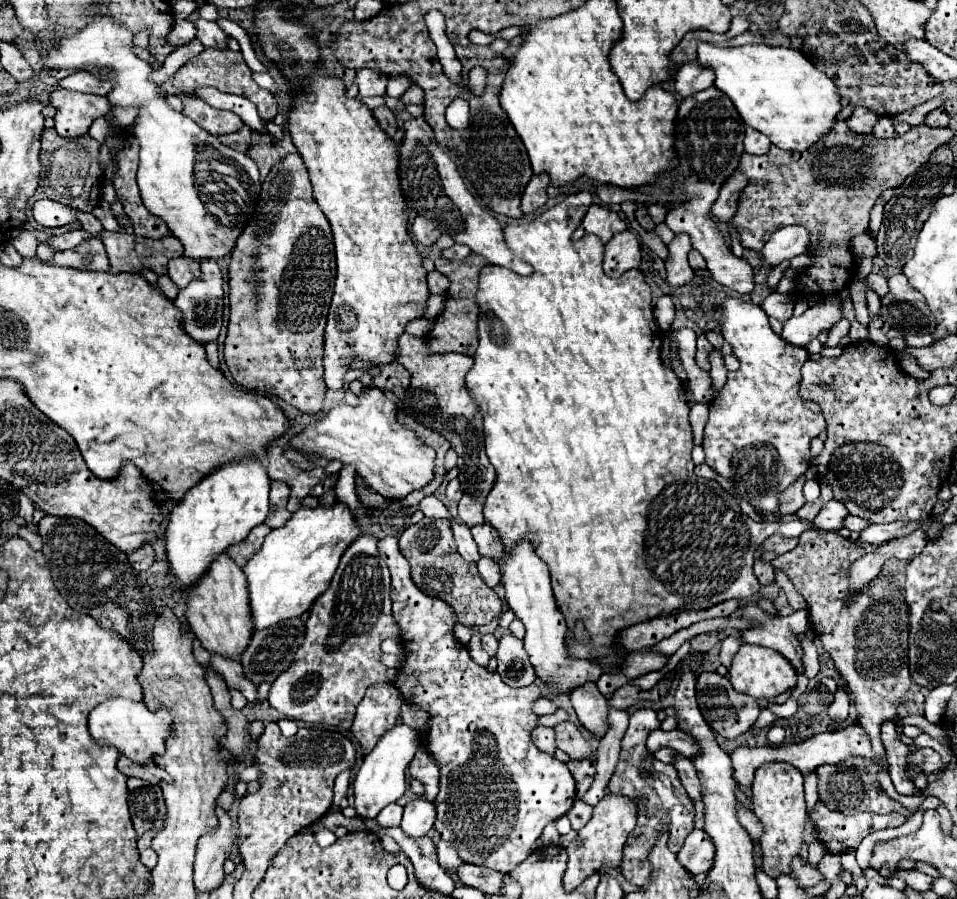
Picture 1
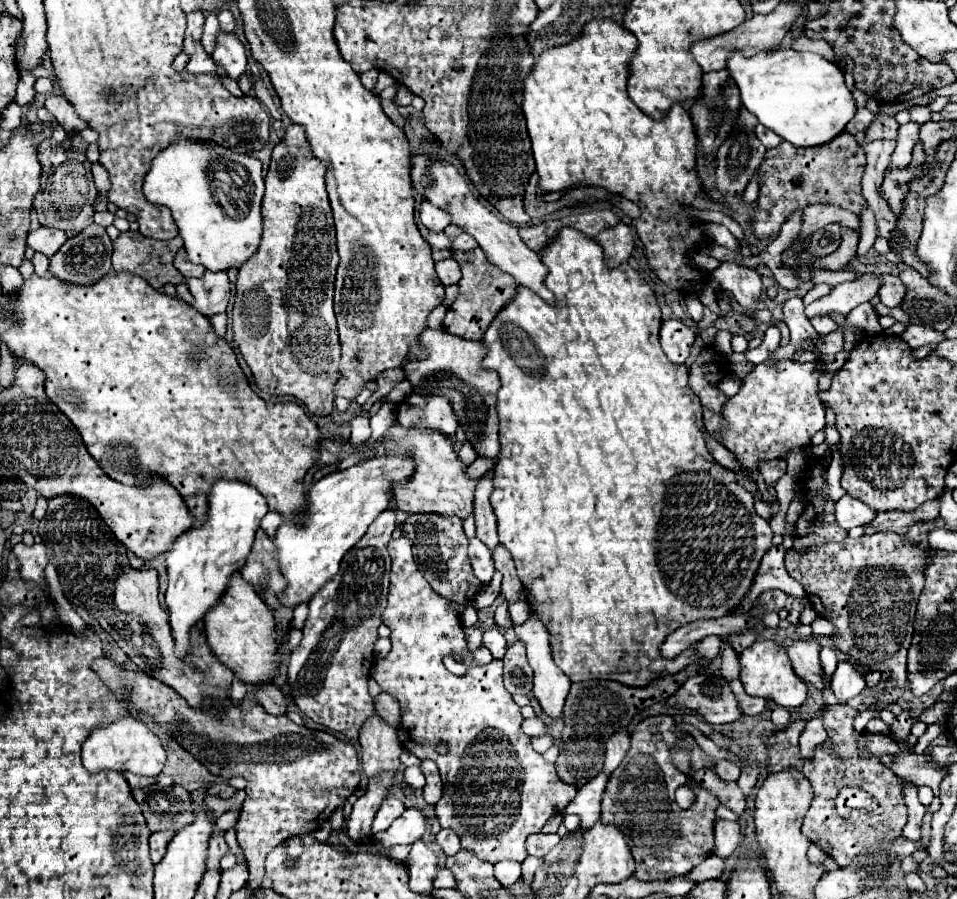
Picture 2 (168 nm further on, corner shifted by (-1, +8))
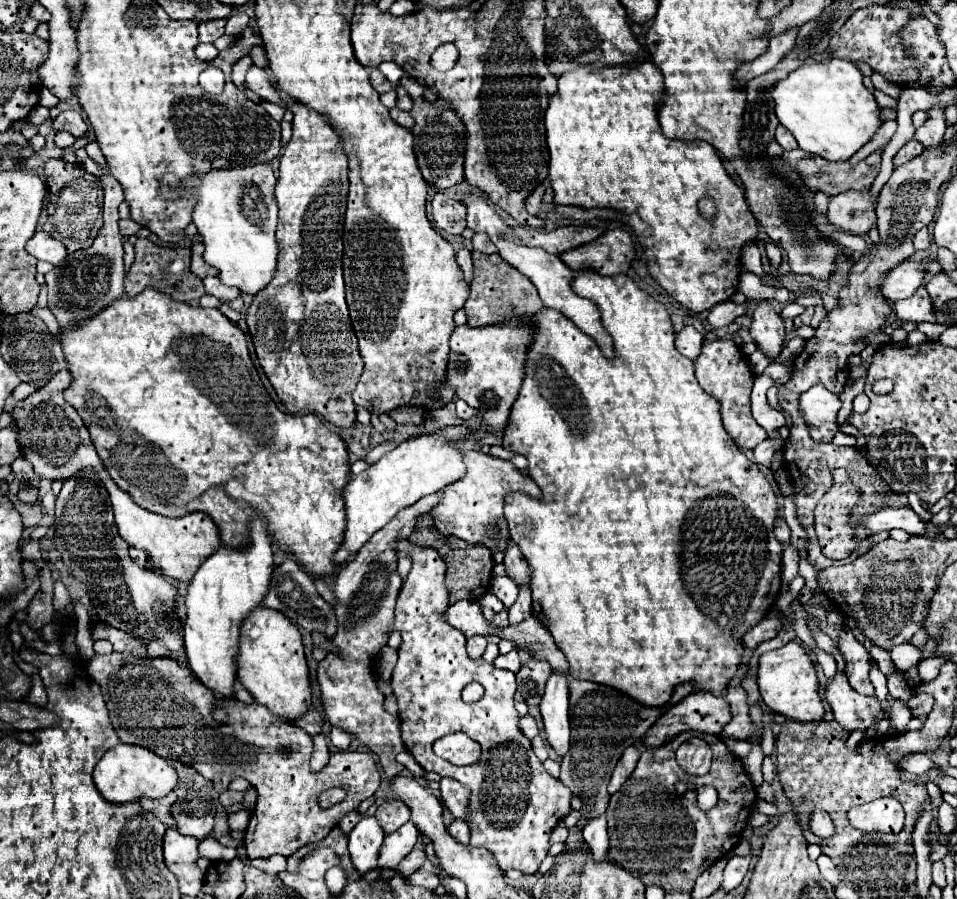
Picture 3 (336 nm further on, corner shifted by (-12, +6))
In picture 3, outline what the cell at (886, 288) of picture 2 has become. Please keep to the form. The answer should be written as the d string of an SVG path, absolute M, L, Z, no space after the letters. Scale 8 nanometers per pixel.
M920 286L912 298L894 302L892 306L894 314L904 322L936 322L932 300L924 286Z

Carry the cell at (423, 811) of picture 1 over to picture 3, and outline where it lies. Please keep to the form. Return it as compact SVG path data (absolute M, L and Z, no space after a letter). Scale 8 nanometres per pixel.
M406 822L400 830L396 830L392 834L386 834L384 844L380 848L378 866L394 870L398 866L398 862L408 852L412 852L412 848L416 844L416 838L418 838L418 830L416 830L416 826L412 822Z

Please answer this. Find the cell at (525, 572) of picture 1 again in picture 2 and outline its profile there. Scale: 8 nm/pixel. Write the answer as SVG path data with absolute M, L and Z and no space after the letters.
M521 588L519 598L521 598L521 600L527 600L529 606L531 606L531 616L529 616L529 620L527 620L523 626L515 628L515 634L517 634L519 640L523 640L523 642L527 644L527 658L529 658L529 664L531 664L533 674L535 674L535 676L533 676L533 684L535 684L535 686L533 686L533 694L535 694L535 698L539 700L543 712L549 714L551 718L557 718L557 716L563 712L563 704L565 704L565 698L567 698L567 694L569 694L571 680L569 680L569 678L555 666L555 662L553 662L551 644L549 644L549 630L547 630L545 622L541 620L539 612L537 612L537 606L539 606L539 604L533 602L533 600L529 600L531 596L529 596L529 592L527 592L525 588Z

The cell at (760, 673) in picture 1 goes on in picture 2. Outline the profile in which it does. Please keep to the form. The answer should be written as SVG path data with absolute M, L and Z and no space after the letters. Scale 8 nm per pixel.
M761 640L755 642L753 646L745 648L739 654L741 662L741 674L739 680L743 682L743 688L749 696L761 696L761 698L773 698L775 704L785 706L785 708L795 708L801 706L807 698L807 686L805 682L793 672L789 658L785 656L785 650L773 642L773 640Z

